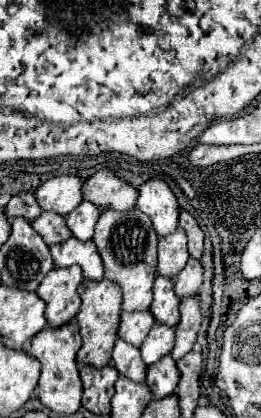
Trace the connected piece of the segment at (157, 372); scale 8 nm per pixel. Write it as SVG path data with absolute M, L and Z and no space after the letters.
M170 354L164 356L158 364L148 366L146 384L154 400L162 400L164 396L174 394L174 388L178 386L178 368L176 362L170 360Z

